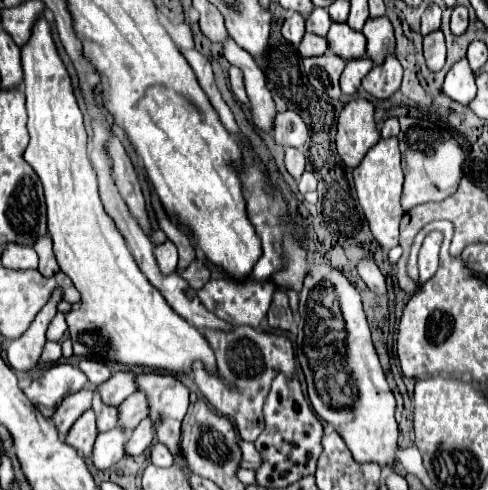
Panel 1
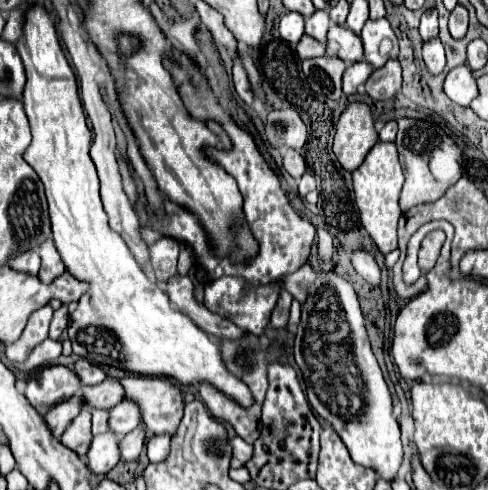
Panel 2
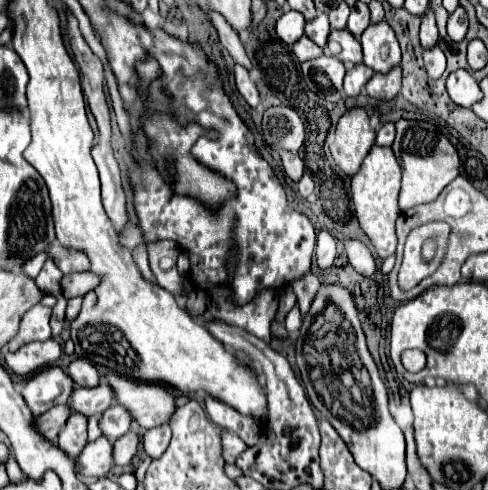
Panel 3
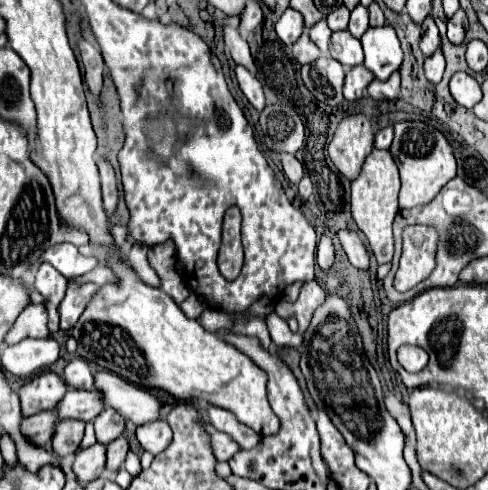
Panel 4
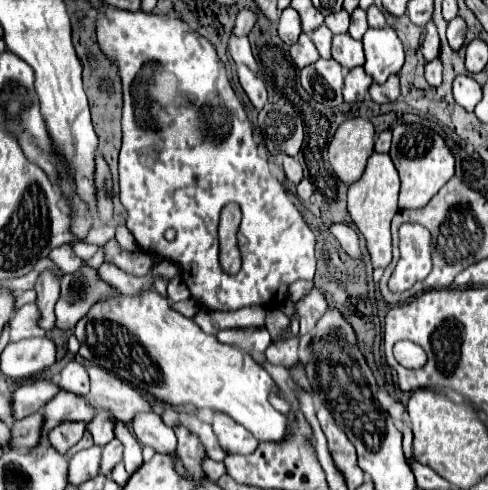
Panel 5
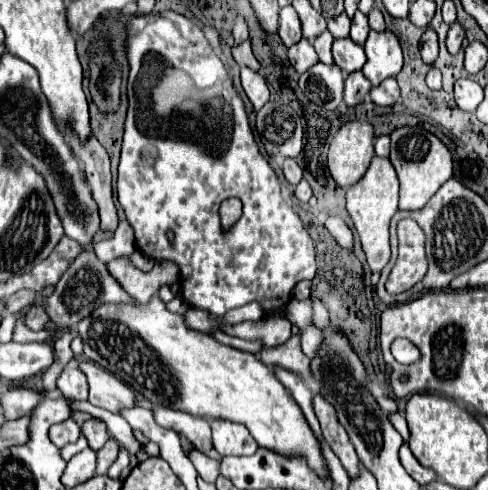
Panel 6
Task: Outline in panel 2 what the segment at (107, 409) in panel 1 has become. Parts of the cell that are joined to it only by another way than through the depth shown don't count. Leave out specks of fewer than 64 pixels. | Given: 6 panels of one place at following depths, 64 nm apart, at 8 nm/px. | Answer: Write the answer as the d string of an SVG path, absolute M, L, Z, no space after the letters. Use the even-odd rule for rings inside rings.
M92 408L92 432L102 434L108 430L108 412Z

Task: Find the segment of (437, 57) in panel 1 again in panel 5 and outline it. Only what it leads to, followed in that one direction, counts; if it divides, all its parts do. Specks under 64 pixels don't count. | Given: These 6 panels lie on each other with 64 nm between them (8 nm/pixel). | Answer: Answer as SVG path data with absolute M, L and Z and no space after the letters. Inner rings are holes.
M440 58L426 64L426 80L430 86L438 86L442 82L442 64Z

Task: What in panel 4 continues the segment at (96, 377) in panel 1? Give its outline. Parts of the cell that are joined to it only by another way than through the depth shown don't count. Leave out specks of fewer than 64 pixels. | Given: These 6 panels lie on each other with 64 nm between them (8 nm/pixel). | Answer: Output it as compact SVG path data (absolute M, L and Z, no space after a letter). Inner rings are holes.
M82 358L70 360L70 364L64 368L62 378L70 388L82 388L82 390L92 390L94 380L92 380L92 370Z

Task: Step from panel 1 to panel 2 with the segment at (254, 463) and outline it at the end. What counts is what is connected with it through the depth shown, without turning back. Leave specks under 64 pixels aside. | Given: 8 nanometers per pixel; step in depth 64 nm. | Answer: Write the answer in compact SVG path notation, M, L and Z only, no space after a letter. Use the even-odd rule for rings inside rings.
M234 436L230 440L232 448L234 448L234 458L232 458L232 466L244 466L250 458L252 458L252 444L246 444L240 436Z

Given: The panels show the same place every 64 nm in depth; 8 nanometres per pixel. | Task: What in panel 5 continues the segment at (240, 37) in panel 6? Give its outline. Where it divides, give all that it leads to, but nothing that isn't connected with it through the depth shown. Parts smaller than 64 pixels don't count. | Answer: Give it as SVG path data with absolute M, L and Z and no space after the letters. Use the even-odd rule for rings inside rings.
M244 8L237 14L233 33L236 36L247 36L257 21L257 11L251 8Z

